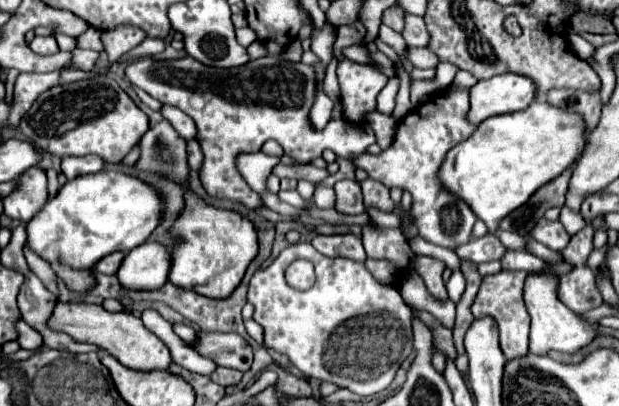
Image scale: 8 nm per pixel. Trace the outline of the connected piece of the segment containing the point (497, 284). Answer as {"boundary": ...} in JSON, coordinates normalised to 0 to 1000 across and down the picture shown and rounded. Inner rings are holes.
{"boundary":[[[806,667],[800,677],[780,682],[777,712],[761,751],[761,771],[767,786],[777,781],[796,781],[806,805],[806,855],[819,889],[829,889],[835,879],[848,879],[855,865],[855,771],[845,741],[845,697],[851,667]]]}

